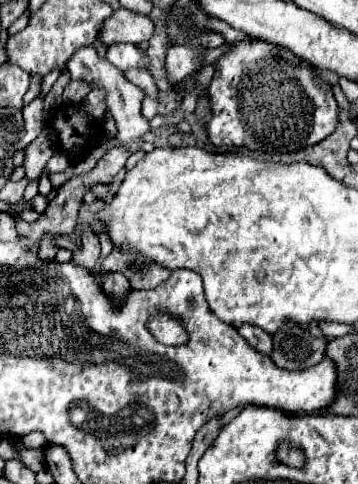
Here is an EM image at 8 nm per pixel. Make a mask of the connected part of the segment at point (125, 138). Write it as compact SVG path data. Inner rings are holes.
M93 45L79 47L71 55L71 59L67 61L67 69L71 71L71 79L85 79L87 83L95 83L95 87L107 89L107 99L105 101L107 101L107 111L115 117L115 123L117 123L117 129L119 129L117 139L123 143L123 147L127 147L131 151L139 151L139 145L143 143L141 135L145 131L150 131L149 121L141 115L141 101L143 101L145 93L137 85L129 83L123 77L123 73L117 67L113 67L105 57L99 57Z

